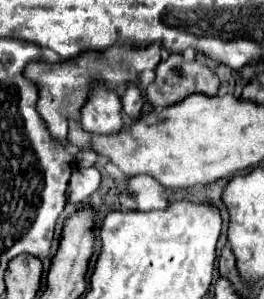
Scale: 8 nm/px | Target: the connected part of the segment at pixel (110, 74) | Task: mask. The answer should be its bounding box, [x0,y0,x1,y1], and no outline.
[26,43,160,143]

